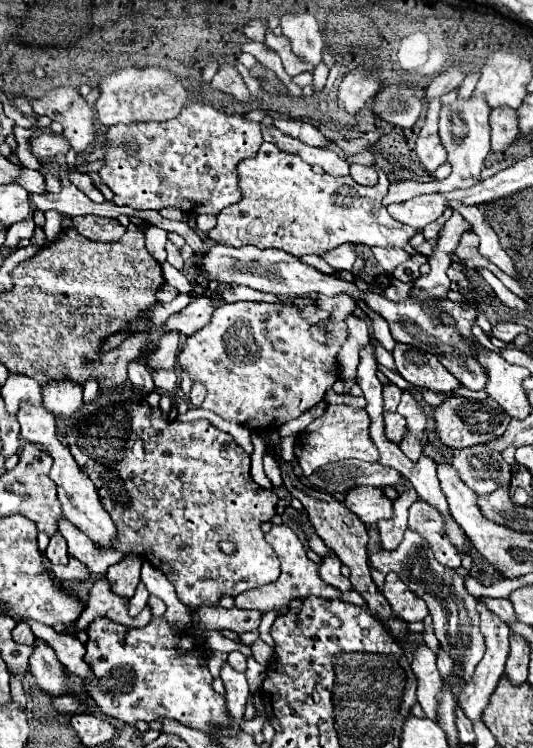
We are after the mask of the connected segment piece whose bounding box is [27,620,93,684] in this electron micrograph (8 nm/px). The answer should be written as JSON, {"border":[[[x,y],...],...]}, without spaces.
{"border":[[[27,620],[27,624],[31,624],[31,630],[39,640],[45,640],[55,650],[61,662],[69,662],[69,672],[73,672],[79,678],[85,678],[87,684],[89,680],[93,680],[91,666],[85,660],[85,646],[77,638],[57,634],[51,626],[37,624],[35,620]]]}

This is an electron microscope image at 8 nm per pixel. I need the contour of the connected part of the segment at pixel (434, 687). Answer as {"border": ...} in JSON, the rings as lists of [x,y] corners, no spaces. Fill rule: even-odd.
{"border":[[[429,648],[415,650],[415,658],[411,662],[411,668],[417,676],[417,700],[421,708],[425,710],[427,718],[439,724],[437,720],[437,708],[439,708],[439,692],[443,688],[443,678],[435,666],[437,656]]]}

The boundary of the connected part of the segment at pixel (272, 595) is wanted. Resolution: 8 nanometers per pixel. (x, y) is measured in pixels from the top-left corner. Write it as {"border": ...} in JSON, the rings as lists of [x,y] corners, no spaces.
{"border":[[[285,524],[281,526],[273,526],[267,534],[265,534],[265,540],[273,546],[279,562],[281,562],[281,576],[267,584],[267,586],[259,586],[255,590],[247,590],[247,592],[241,592],[237,598],[235,598],[235,606],[237,608],[247,608],[247,610],[259,610],[261,614],[267,614],[267,612],[285,612],[291,604],[291,600],[295,598],[307,598],[307,596],[319,596],[319,598],[327,598],[327,600],[333,600],[333,598],[341,598],[339,596],[339,590],[337,588],[331,588],[331,584],[323,584],[319,572],[317,572],[317,564],[305,554],[305,546],[303,542],[299,540],[299,536]]]}

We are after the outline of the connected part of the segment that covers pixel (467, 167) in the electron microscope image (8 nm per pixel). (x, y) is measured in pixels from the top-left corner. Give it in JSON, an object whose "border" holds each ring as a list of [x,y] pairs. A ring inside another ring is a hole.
{"border":[[[469,98],[463,102],[453,102],[451,106],[441,108],[441,120],[439,120],[439,138],[443,148],[447,150],[447,162],[451,164],[451,174],[445,180],[429,180],[429,182],[417,182],[417,180],[399,180],[391,182],[387,196],[383,198],[383,204],[409,200],[413,196],[436,192],[448,192],[455,188],[469,188],[469,184],[481,182],[481,170],[483,162],[491,150],[489,138],[491,138],[491,126],[489,126],[489,108],[483,104],[483,98]]]}

